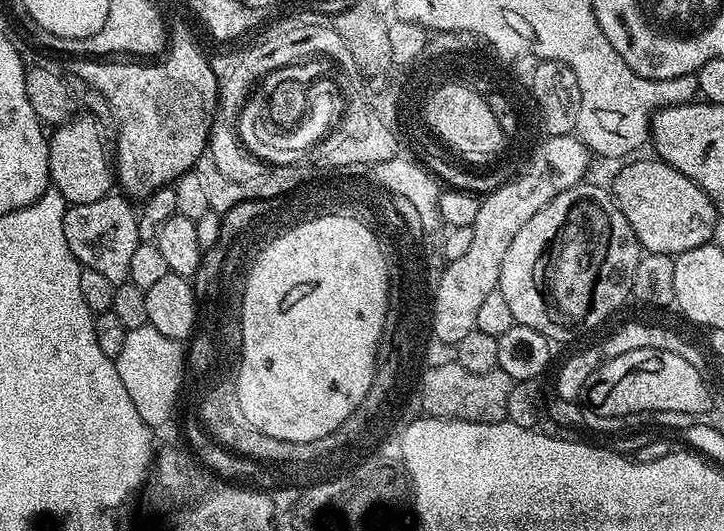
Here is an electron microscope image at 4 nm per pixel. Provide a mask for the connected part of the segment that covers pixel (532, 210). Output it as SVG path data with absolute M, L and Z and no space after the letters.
M575 134L562 136L559 139L552 139L536 153L534 162L531 163L531 171L528 171L527 176L518 178L512 185L503 184L489 191L481 199L478 214L472 223L474 238L470 242L466 254L462 254L462 258L454 258L443 265L441 280L438 282L435 296L432 297L431 328L441 338L444 346L455 346L459 340L466 338L468 332L475 329L478 309L482 301L490 293L499 289L502 258L506 258L506 250L510 250L510 242L514 242L514 234L518 234L518 230L522 230L522 226L526 226L526 222L530 222L530 218L534 218L534 214L538 214L538 210L542 210L542 206L546 206L551 200L558 198L558 194L562 194L562 190L570 190L576 184L581 183L587 177L589 169L590 153L583 140Z

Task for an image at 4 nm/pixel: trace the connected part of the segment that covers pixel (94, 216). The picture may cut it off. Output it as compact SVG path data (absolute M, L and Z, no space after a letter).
M109 194L98 198L98 202L82 202L65 207L62 230L66 233L66 246L81 268L95 270L110 278L114 285L129 283L130 261L134 250L138 250L141 238L138 234L140 217L135 207L131 208L122 197Z

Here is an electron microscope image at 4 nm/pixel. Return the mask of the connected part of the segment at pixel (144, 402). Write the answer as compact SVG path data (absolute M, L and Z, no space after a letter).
M153 327L131 328L120 355L116 356L116 369L134 408L150 422L162 422L170 414L180 376L180 348L183 343L161 334Z

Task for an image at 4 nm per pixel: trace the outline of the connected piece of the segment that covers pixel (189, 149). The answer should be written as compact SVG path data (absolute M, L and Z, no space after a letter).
M188 28L171 29L170 43L166 48L166 55L159 62L132 62L136 64L112 64L116 62L105 62L100 58L76 58L71 61L72 72L80 80L85 80L94 91L100 92L102 99L108 103L112 116L116 119L116 152L114 148L114 176L117 181L124 184L148 184L152 188L166 188L175 185L176 179L186 174L199 162L200 155L204 148L208 147L208 136L211 134L212 116L215 114L219 86L216 83L214 70L211 69L209 57L196 45L192 32Z

